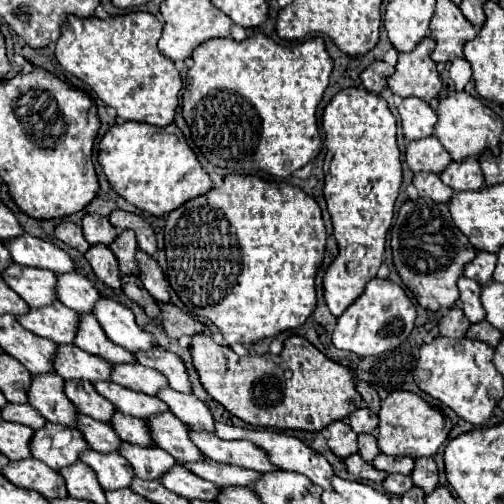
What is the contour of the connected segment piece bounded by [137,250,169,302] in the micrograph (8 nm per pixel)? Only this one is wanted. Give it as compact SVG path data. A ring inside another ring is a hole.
M137 250L137 262L139 262L139 270L141 270L141 282L149 290L149 294L159 302L169 302L167 280L165 280L161 266L157 264L157 260L153 260L151 256Z

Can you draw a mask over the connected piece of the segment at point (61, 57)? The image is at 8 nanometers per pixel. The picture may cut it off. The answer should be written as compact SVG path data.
M129 12L129 14L109 16L105 20L99 20L95 16L77 18L71 14L67 16L67 22L61 28L61 38L57 40L57 48L55 48L55 58L69 74L89 84L91 90L107 106L115 108L121 120L147 122L147 124L163 128L173 122L175 108L177 108L177 96L179 96L183 82L181 82L181 76L175 64L157 50L159 36L161 36L161 22L157 16L149 12Z

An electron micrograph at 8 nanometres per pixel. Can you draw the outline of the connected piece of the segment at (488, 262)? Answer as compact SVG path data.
M477 252L477 256L467 264L465 276L471 280L477 280L479 284L489 284L493 280L493 270L495 270L497 254L493 252Z

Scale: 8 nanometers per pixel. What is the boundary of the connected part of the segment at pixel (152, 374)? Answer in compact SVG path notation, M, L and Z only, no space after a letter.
M119 364L113 366L111 380L119 386L125 386L135 392L143 392L149 396L157 396L159 390L167 384L167 378L153 368L145 368L141 364Z

